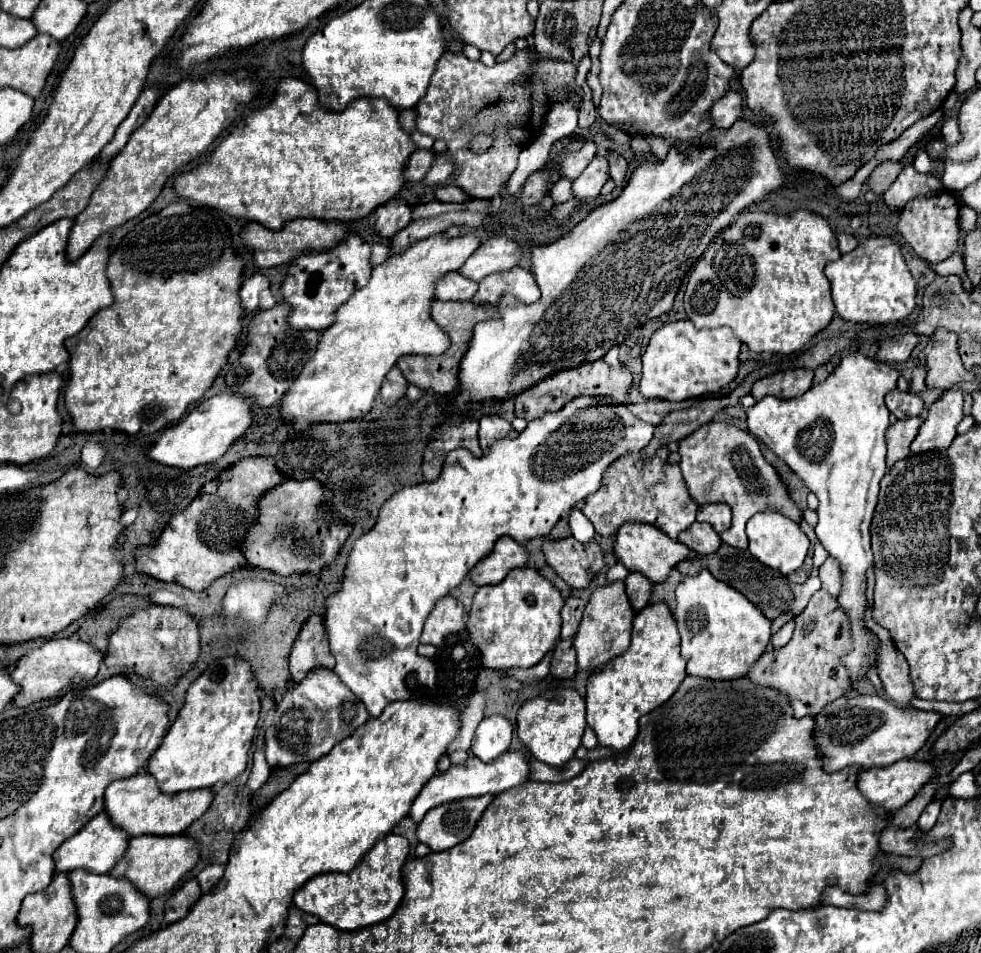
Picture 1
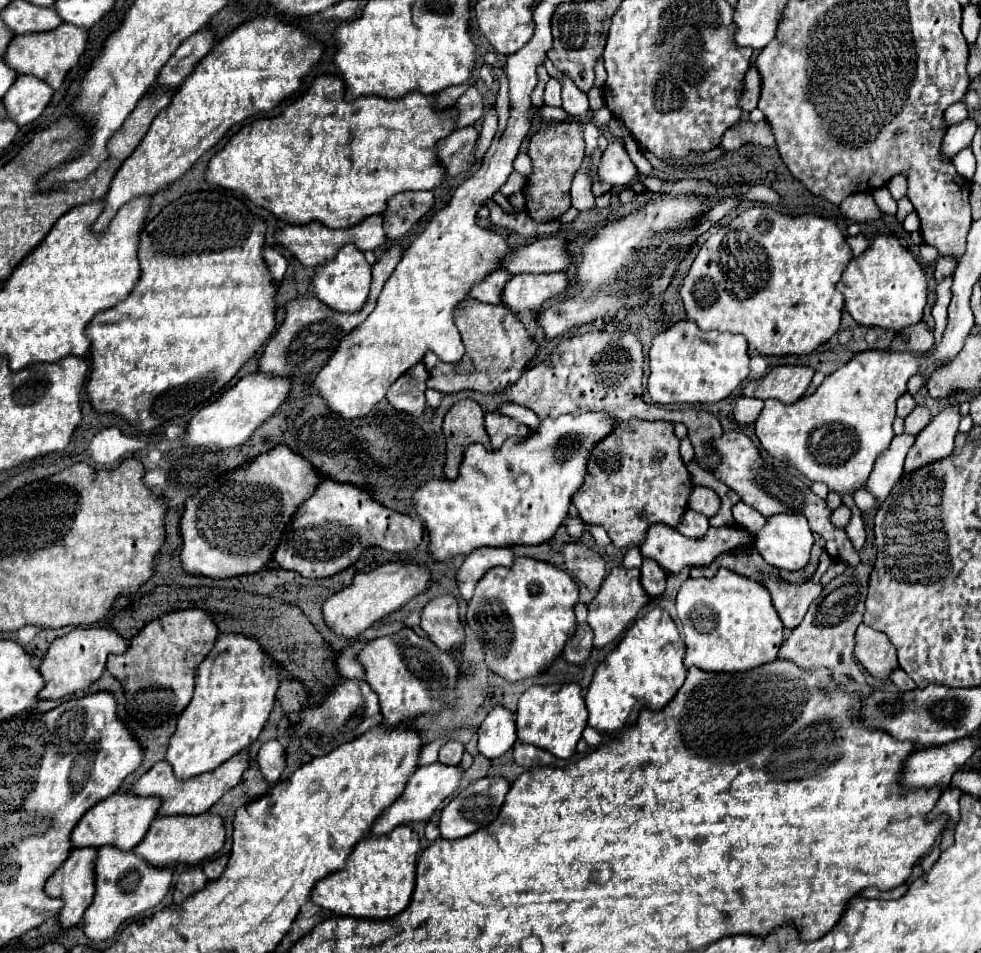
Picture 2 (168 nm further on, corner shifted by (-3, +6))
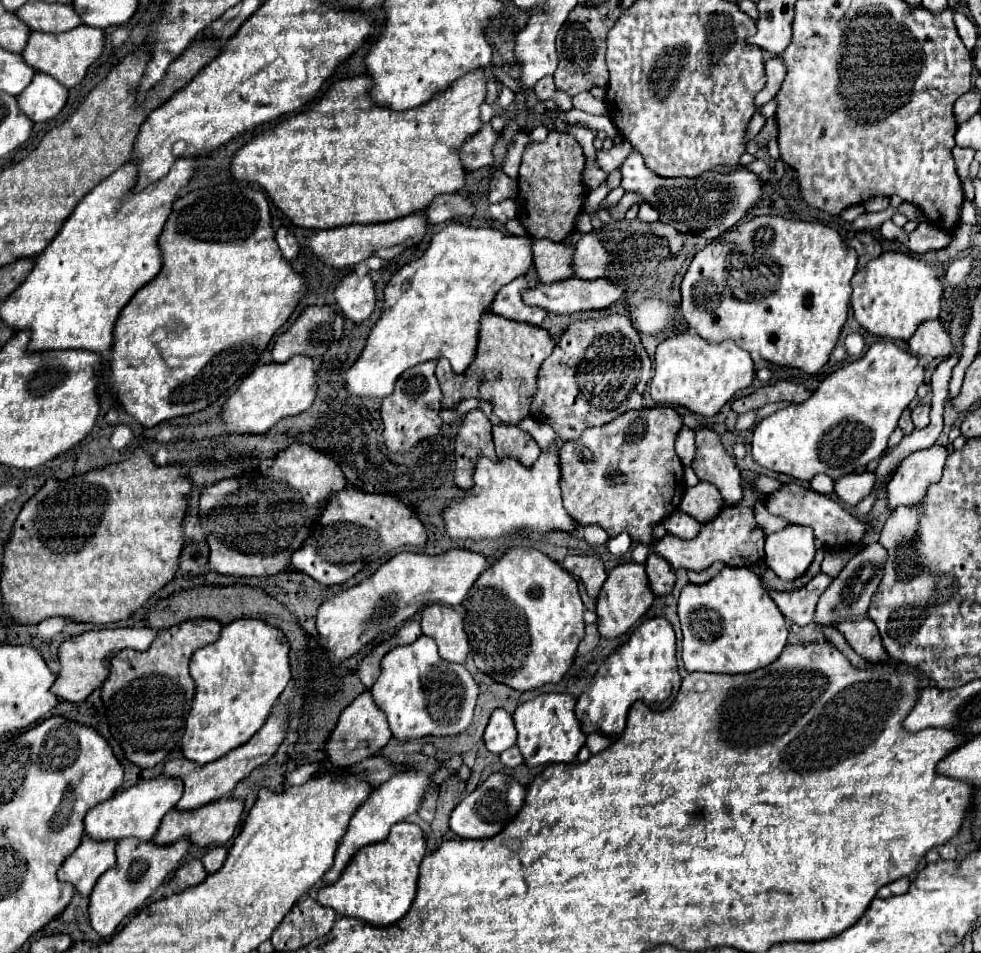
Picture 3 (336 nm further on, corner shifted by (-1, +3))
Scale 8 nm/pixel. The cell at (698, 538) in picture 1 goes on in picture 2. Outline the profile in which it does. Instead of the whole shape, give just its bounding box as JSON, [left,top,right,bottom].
[676,509,710,539]

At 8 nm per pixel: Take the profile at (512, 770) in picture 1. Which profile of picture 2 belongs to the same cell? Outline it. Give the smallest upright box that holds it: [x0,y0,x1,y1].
[372,761,464,835]

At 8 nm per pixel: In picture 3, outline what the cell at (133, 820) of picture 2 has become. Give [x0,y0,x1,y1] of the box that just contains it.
[86,776,182,840]

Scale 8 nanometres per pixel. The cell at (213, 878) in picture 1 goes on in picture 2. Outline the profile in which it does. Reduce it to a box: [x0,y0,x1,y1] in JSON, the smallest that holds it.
[202,855,228,881]

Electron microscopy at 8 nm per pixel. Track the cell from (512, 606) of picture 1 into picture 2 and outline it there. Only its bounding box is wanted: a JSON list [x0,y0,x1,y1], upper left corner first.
[466,557,578,681]

